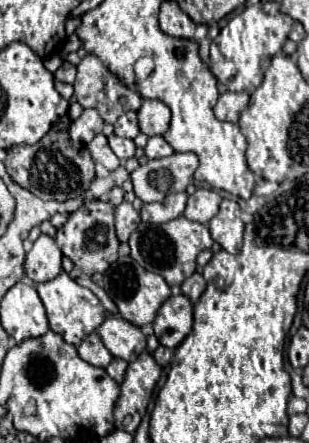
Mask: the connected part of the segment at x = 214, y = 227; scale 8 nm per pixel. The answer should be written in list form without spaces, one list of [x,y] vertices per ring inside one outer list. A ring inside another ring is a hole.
[[[223,199],[219,205],[219,213],[209,221],[209,231],[213,241],[217,241],[227,253],[237,253],[243,239],[239,205],[231,199]]]

